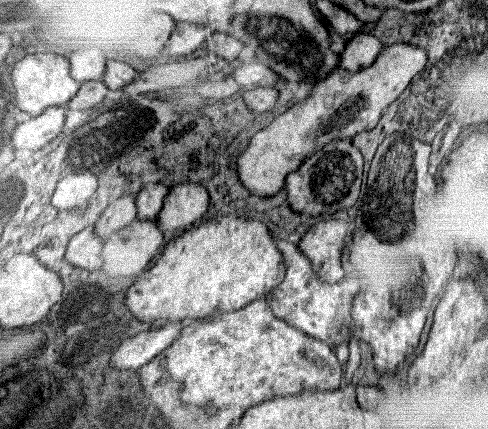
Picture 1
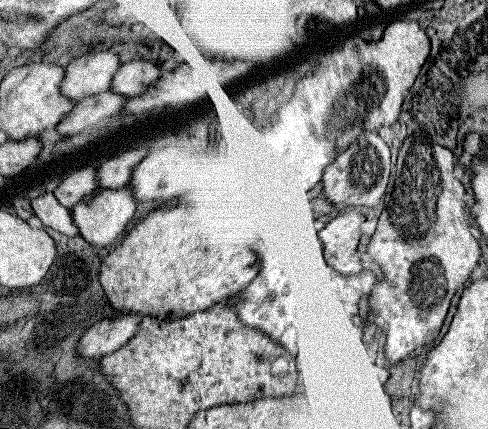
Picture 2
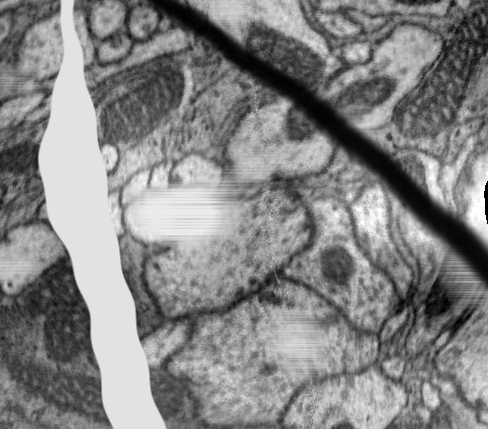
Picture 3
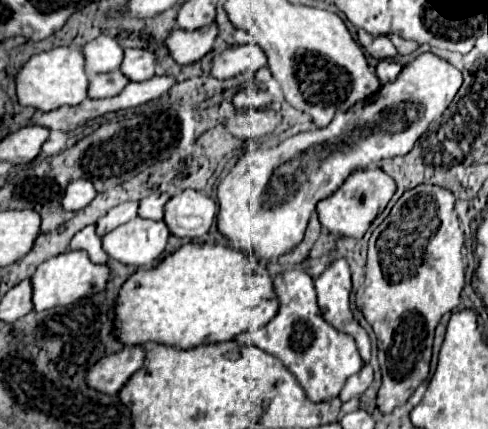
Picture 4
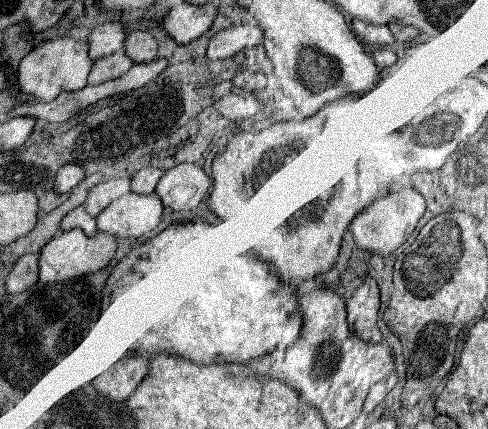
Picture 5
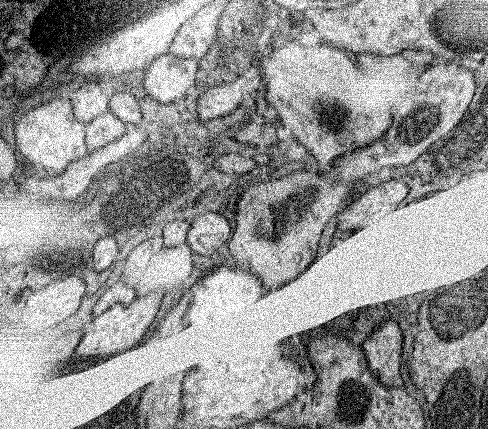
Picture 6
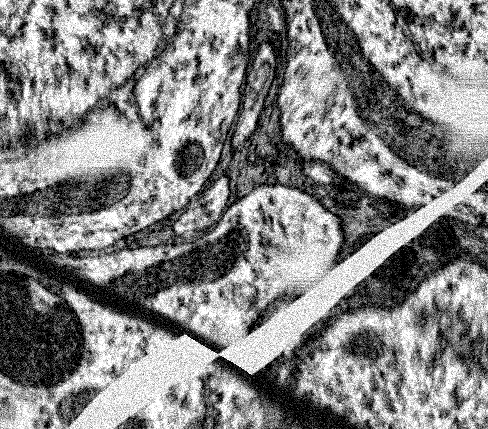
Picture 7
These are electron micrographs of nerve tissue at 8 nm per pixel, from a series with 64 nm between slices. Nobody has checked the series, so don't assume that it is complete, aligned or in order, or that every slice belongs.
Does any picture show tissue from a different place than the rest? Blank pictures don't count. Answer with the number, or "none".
7

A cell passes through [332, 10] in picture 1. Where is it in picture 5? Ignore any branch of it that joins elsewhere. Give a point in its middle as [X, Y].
[373, 35]

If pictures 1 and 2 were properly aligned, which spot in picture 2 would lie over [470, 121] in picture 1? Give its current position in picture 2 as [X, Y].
[487, 127]

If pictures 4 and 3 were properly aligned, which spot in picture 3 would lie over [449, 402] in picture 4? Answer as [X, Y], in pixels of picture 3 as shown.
[469, 344]

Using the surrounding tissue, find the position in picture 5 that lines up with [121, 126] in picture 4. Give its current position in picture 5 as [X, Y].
[123, 108]

